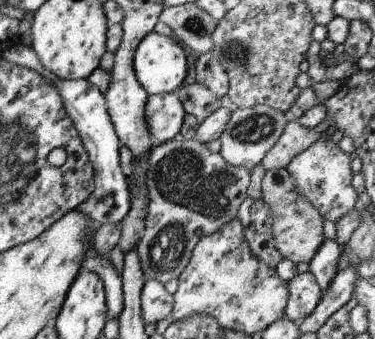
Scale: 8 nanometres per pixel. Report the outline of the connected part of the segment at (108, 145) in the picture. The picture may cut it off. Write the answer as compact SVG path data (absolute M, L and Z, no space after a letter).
M87 79L79 80L50 80L58 88L59 94L65 101L67 114L77 127L78 134L89 152L90 162L94 166L94 183L97 184L94 193L77 209L85 211L97 225L119 224L130 213L131 199L129 178L122 172L120 164L121 140L115 131L113 120L110 118L109 104L106 96L94 87Z

